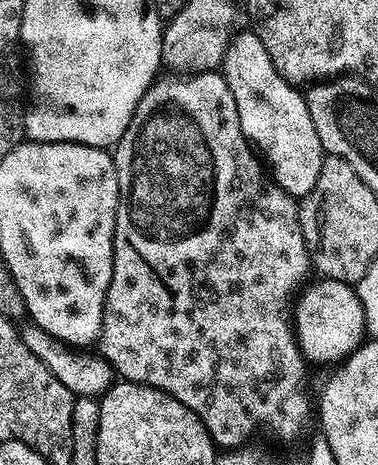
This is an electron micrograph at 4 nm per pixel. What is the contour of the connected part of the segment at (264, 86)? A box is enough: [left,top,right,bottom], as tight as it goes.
[221,31,325,198]

